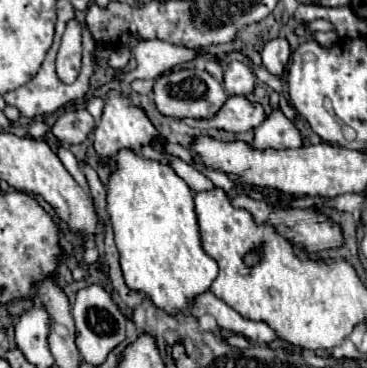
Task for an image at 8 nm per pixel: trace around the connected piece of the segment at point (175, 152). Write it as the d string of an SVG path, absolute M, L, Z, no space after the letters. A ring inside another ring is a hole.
M165 141L163 147L165 147L165 151L169 151L173 157L179 157L179 159L183 159L183 161L187 161L187 163L191 163L191 165L197 167L197 163L193 163L193 155L189 155L189 151L187 151L183 145L177 145L177 143L169 143L169 141Z

